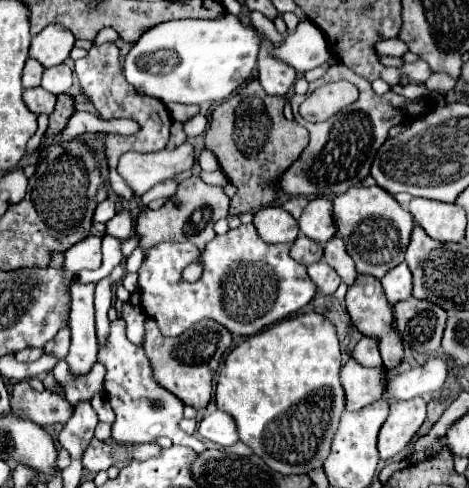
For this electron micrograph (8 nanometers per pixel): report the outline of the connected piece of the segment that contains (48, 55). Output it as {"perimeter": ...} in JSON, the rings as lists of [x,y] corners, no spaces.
{"perimeter":[[[48,25],[38,35],[32,37],[30,57],[36,59],[42,67],[54,67],[68,59],[74,47],[74,37],[62,25]]]}

